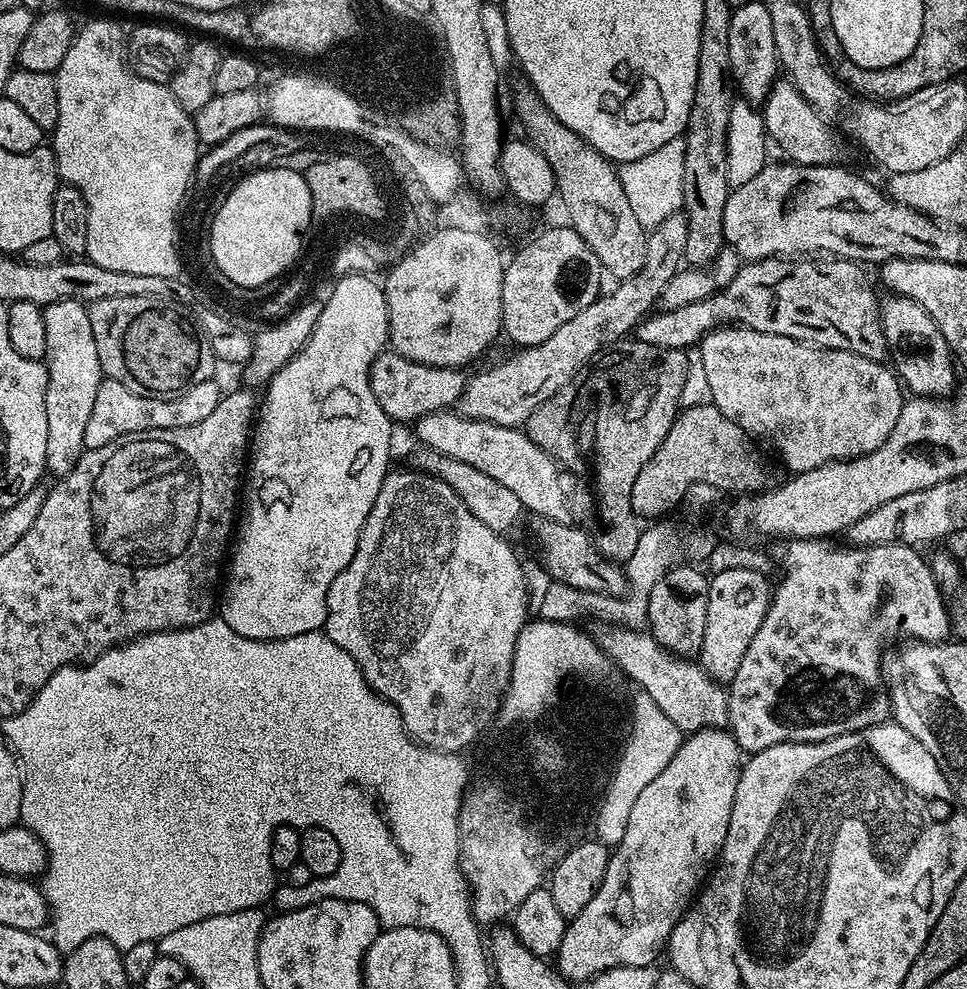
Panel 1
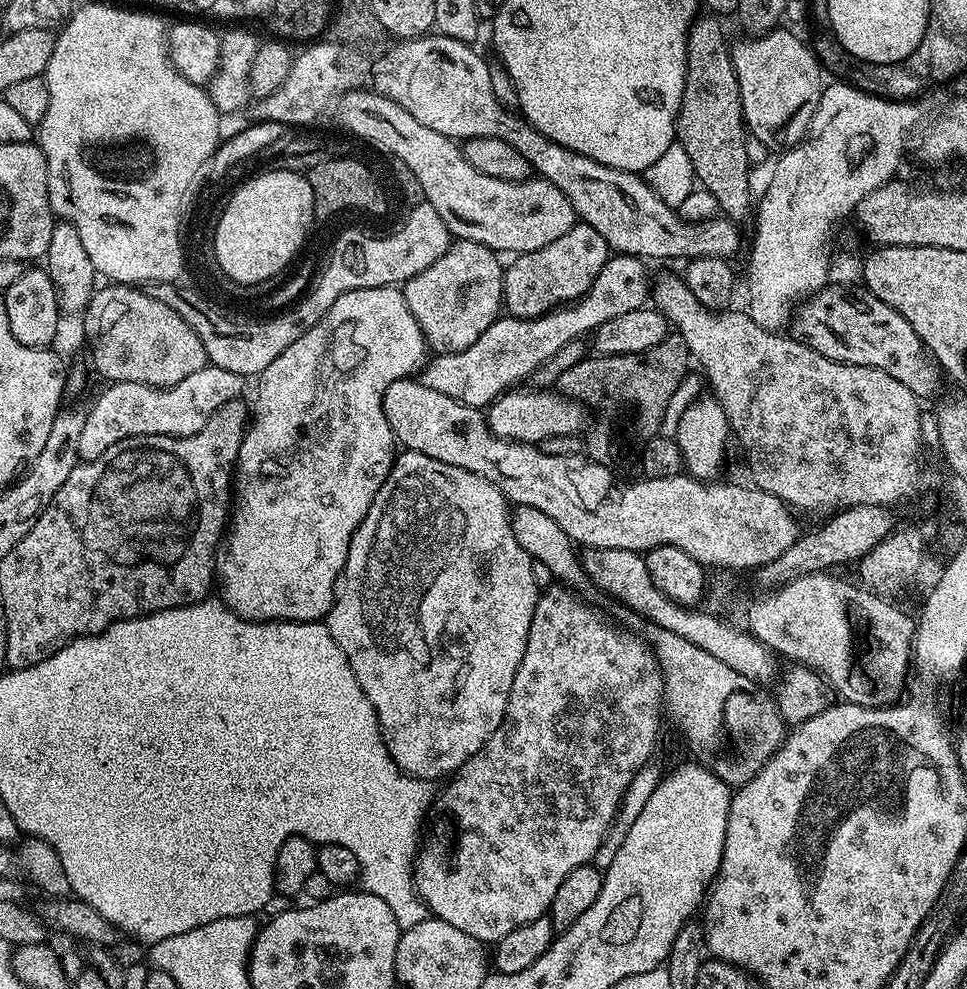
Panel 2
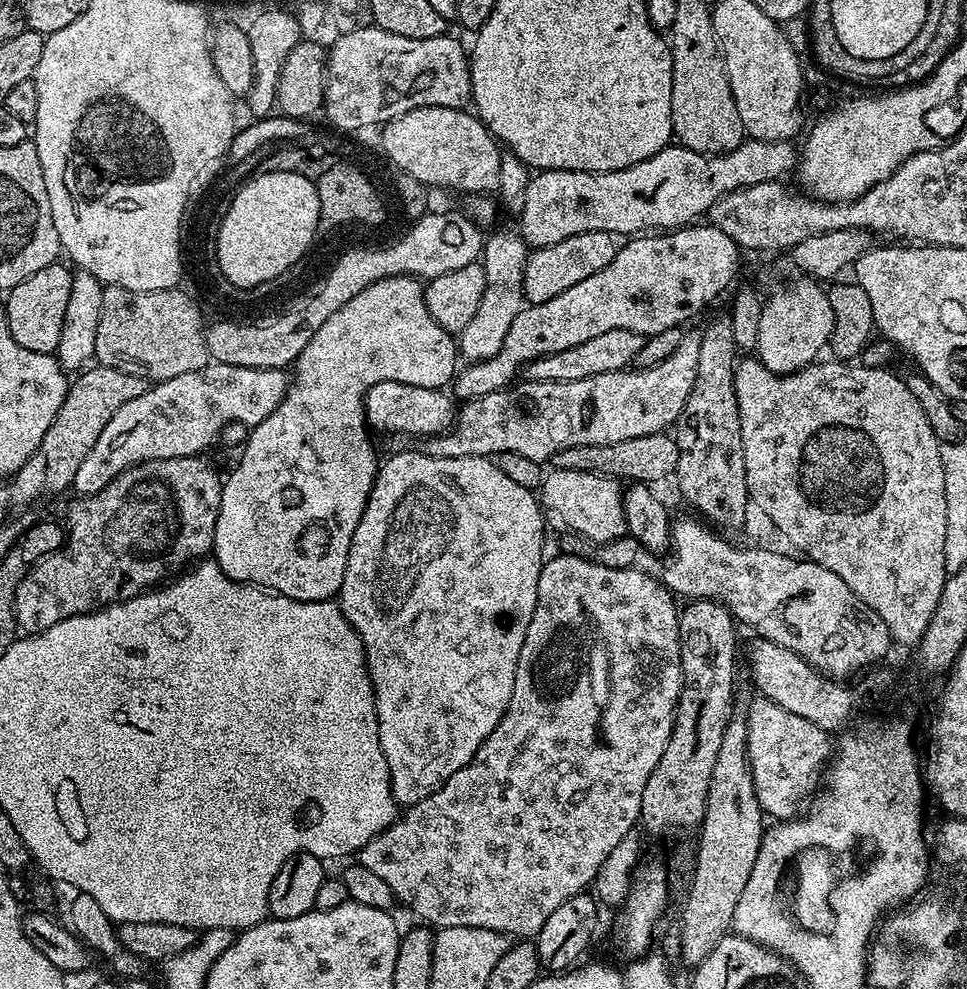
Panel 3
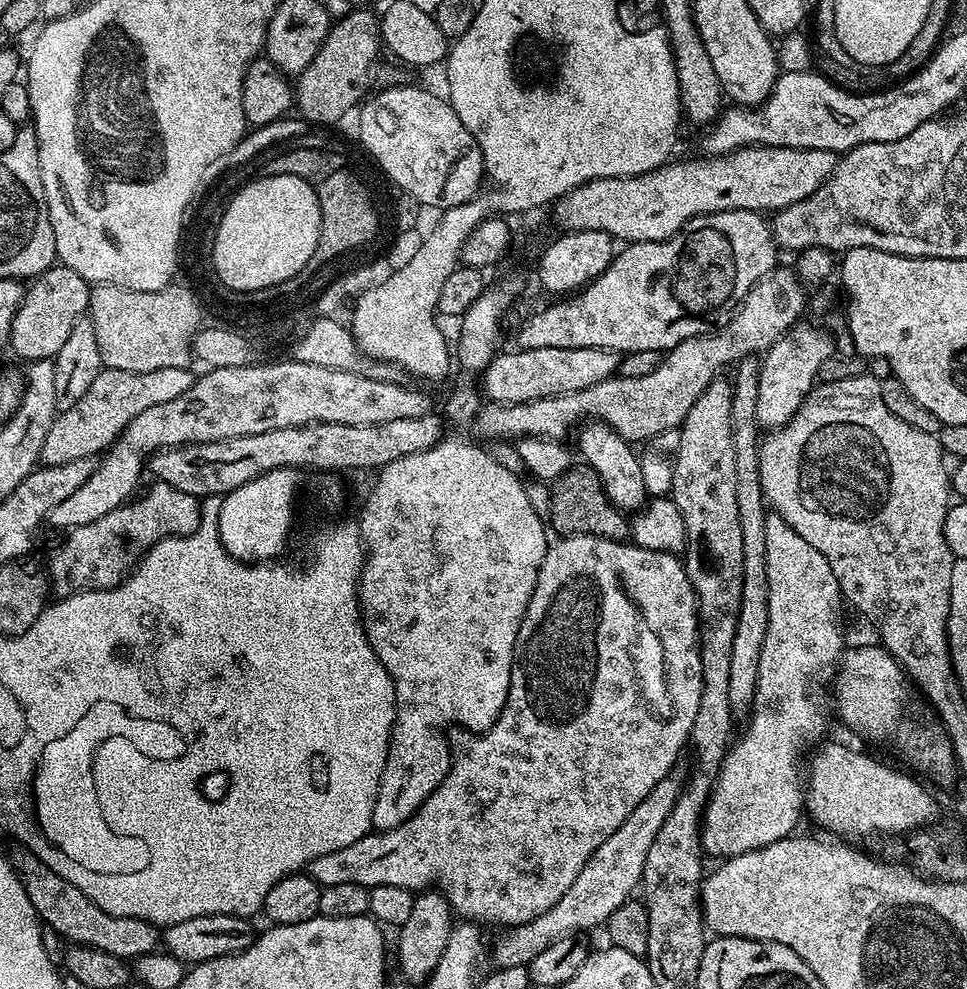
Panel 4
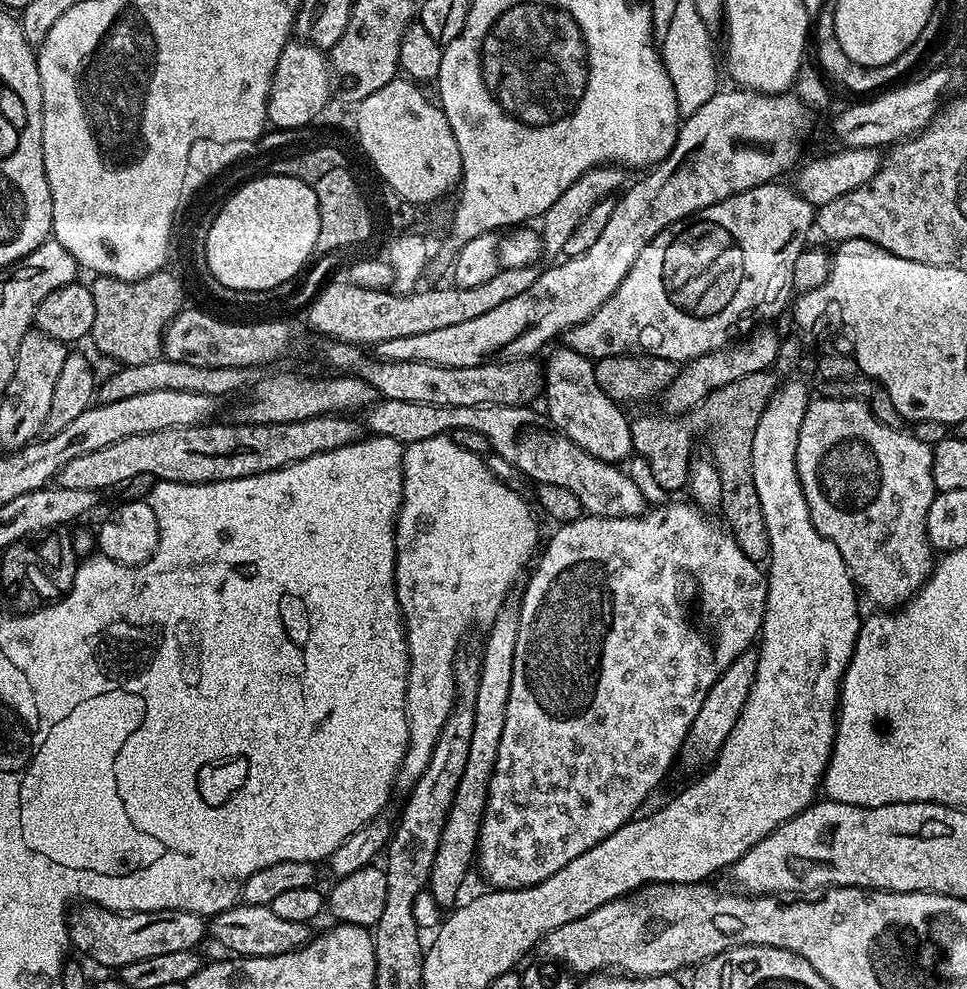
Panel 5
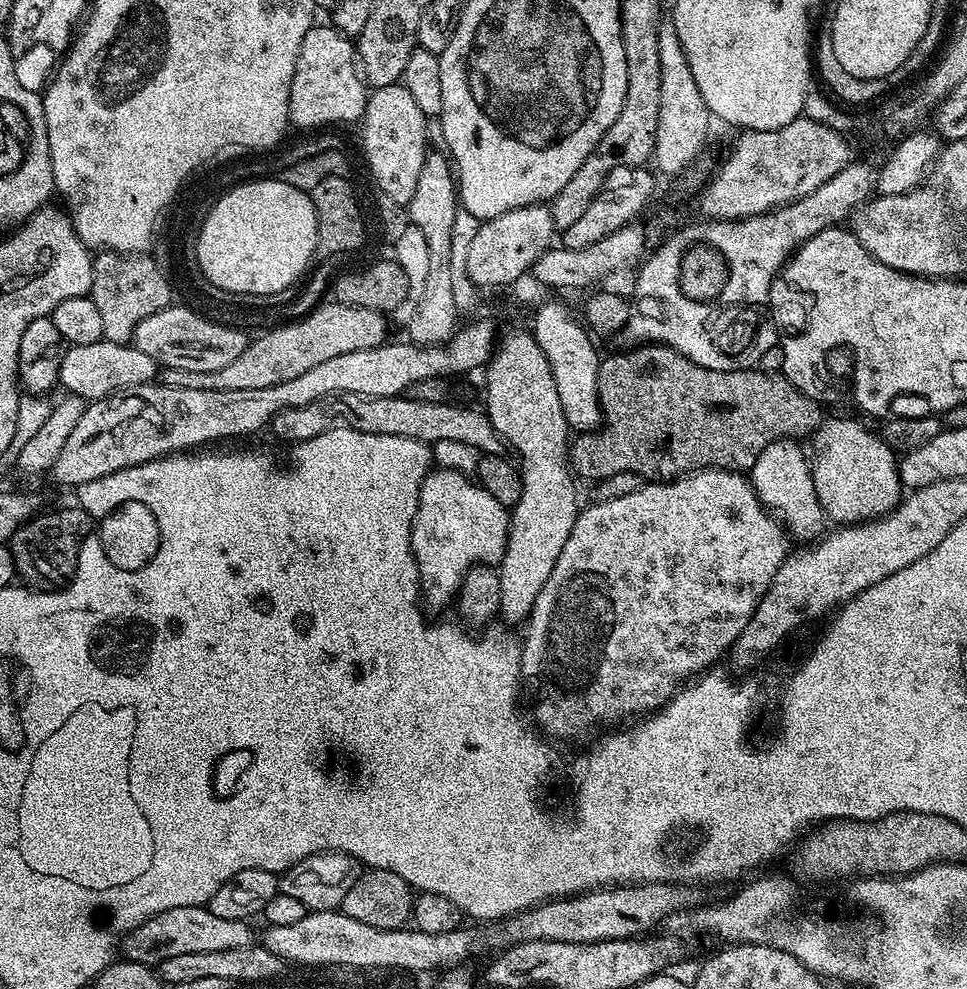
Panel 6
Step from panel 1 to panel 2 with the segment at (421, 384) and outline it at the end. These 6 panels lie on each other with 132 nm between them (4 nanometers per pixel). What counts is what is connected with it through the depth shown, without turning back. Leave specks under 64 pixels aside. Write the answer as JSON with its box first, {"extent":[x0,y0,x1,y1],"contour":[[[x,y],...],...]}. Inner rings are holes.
{"extent":[419,255,650,409],"contour":[[[613,255],[579,300],[534,318],[501,315],[488,327],[486,334],[474,342],[474,346],[433,355],[419,373],[420,383],[471,408],[487,409],[498,397],[525,381],[522,379],[526,376],[531,377],[543,368],[558,350],[562,350],[562,346],[584,337],[586,332],[591,333],[610,318],[645,307],[647,300],[644,299],[650,296],[650,280],[648,284],[643,266],[635,256]]]}

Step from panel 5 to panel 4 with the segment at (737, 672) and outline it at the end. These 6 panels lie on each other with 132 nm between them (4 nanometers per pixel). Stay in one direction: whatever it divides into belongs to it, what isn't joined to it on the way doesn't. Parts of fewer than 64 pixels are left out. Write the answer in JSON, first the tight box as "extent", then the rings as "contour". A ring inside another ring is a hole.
{"extent":[491,774,682,968],"contour":[[[676,774],[666,775],[657,782],[654,790],[650,790],[650,794],[646,794],[646,798],[642,798],[642,802],[634,806],[634,810],[630,810],[630,818],[626,818],[626,822],[622,822],[622,826],[618,826],[618,830],[614,830],[614,834],[610,834],[610,838],[606,838],[606,842],[602,842],[598,850],[594,850],[586,866],[582,866],[582,874],[574,878],[574,886],[570,886],[570,890],[566,890],[566,894],[562,894],[562,898],[558,898],[558,902],[550,910],[546,910],[546,914],[525,924],[505,927],[501,931],[504,933],[493,944],[491,941],[491,963],[498,968],[519,964],[526,966],[534,962],[534,958],[538,958],[538,954],[542,954],[546,946],[558,942],[558,938],[588,930],[584,928],[592,928],[595,924],[603,925],[618,906],[628,903],[635,893],[632,891],[641,887],[646,854],[650,854],[650,846],[654,844],[662,822],[666,822],[672,812],[681,787],[682,780]]]}

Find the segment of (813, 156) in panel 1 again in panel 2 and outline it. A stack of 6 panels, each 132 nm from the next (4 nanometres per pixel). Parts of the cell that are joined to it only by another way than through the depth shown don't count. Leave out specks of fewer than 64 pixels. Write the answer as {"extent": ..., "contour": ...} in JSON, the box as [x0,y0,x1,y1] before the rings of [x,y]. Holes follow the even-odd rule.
{"extent":[731,26,822,150],"contour":[[[780,26],[771,32],[753,35],[731,45],[732,65],[736,67],[736,81],[740,91],[740,105],[744,115],[744,127],[751,139],[762,142],[769,150],[787,150],[803,140],[808,133],[816,103],[820,101],[822,65],[813,49],[799,40],[795,31]]]}

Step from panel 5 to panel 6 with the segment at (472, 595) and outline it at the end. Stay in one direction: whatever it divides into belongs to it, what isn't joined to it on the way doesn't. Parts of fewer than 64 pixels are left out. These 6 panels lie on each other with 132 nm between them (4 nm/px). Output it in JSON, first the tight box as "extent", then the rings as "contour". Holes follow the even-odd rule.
{"extent":[412,467,510,609],"contour":[[[441,467],[429,471],[420,487],[418,510],[412,519],[412,553],[418,566],[420,594],[429,609],[447,604],[449,607],[460,591],[464,575],[477,564],[499,565],[510,523],[509,509],[504,506],[504,500],[494,498],[467,475]]]}

